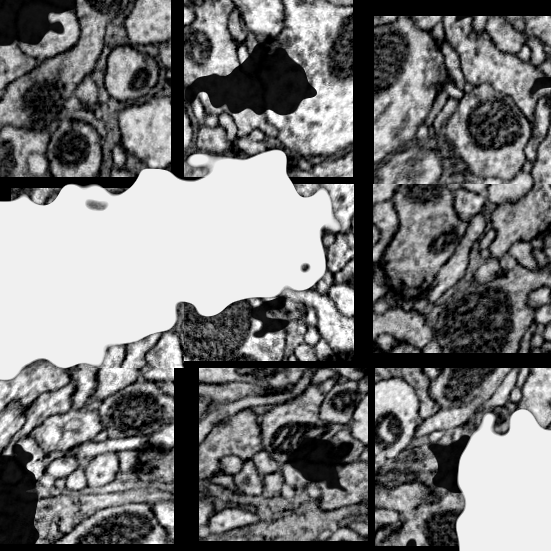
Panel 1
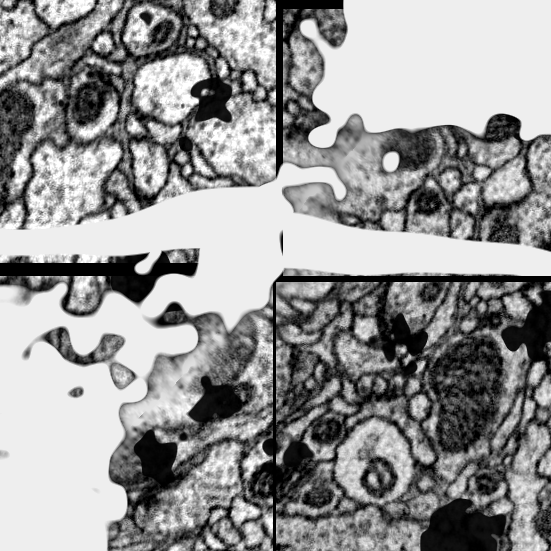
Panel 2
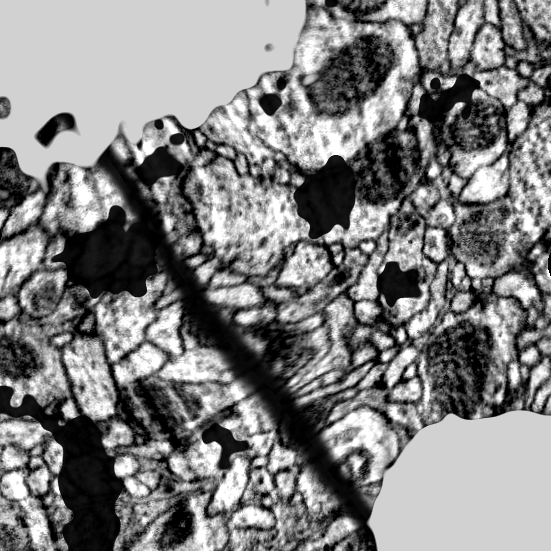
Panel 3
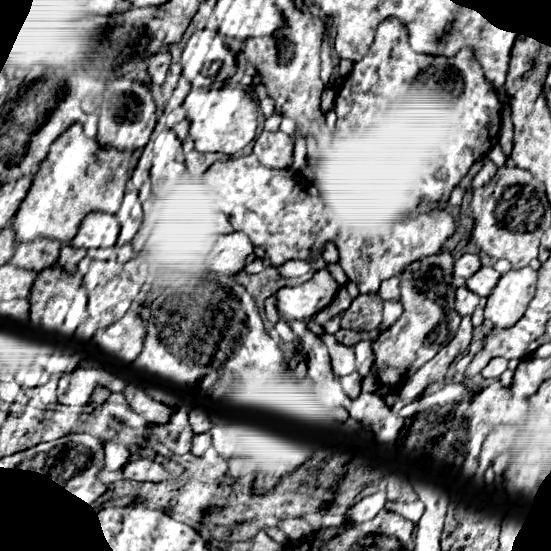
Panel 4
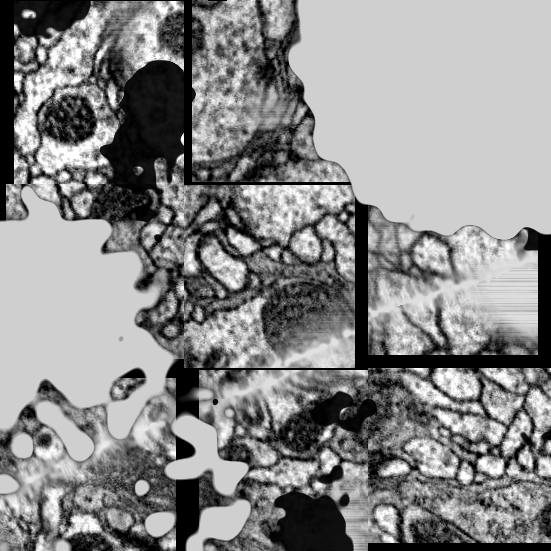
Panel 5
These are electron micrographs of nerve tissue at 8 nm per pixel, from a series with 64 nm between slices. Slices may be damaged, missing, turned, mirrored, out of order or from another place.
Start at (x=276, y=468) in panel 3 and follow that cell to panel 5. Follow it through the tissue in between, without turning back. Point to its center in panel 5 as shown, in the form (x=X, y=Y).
(x=329, y=462)

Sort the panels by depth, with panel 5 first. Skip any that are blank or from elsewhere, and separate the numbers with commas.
5, 4, 1, 2, 3

